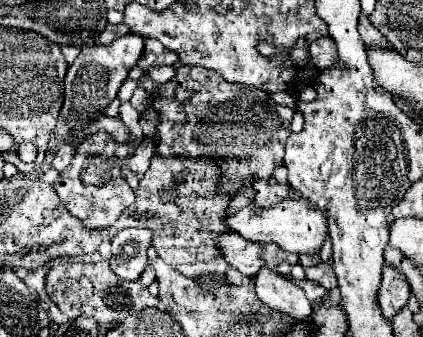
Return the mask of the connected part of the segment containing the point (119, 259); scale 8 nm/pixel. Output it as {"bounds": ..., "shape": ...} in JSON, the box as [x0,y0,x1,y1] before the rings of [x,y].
{"bounds":[110,229,150,281],"shape":[[[134,229],[128,235],[116,235],[114,251],[110,257],[110,269],[116,277],[126,281],[136,281],[146,269],[146,249],[150,245],[148,233],[138,233]]]}

